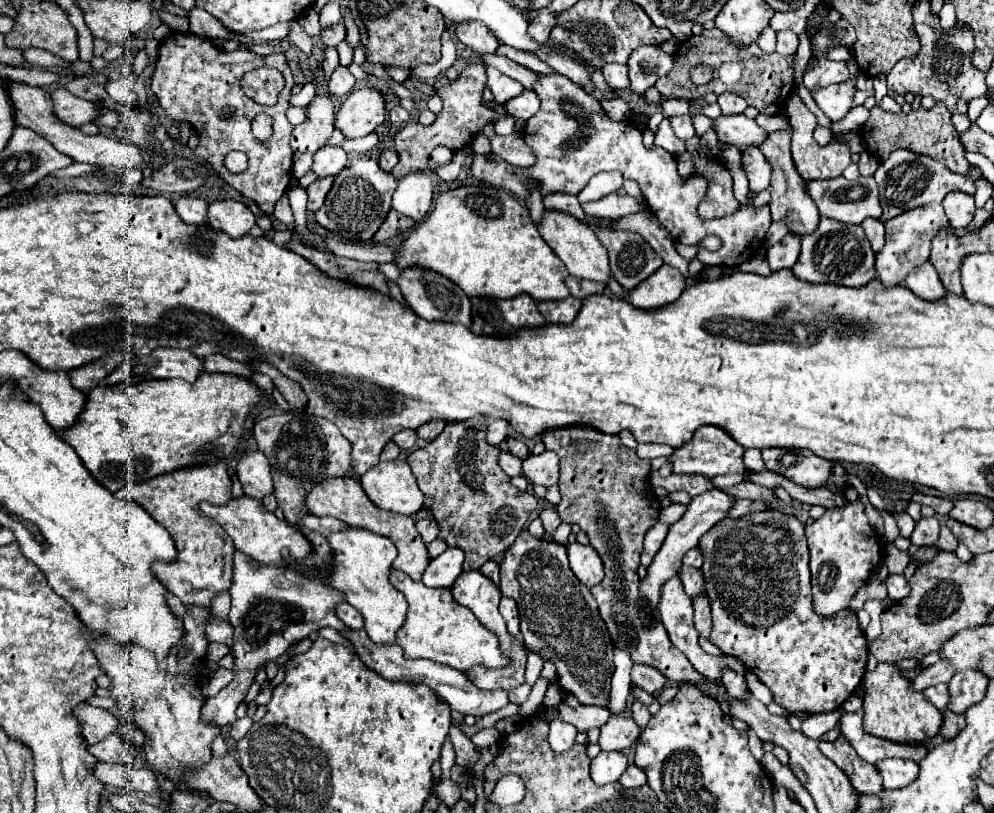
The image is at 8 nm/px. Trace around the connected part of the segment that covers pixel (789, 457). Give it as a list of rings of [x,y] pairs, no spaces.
[[[763,449],[763,461],[769,471],[785,475],[797,485],[815,489],[825,487],[831,477],[833,463],[829,459],[817,457],[811,451],[789,451],[789,449]]]

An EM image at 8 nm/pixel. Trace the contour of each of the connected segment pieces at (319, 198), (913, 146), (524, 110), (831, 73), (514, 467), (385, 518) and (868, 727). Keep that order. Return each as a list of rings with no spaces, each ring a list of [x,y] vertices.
[[[323,177],[323,179],[317,179],[313,185],[309,185],[309,189],[307,189],[307,193],[309,193],[307,209],[309,211],[321,209],[321,205],[325,203],[325,197],[329,193],[329,189],[333,187],[333,181],[335,181],[335,177]]]
[[[939,103],[929,111],[921,107],[911,113],[891,113],[891,111],[883,111],[879,105],[875,105],[871,109],[869,121],[861,129],[861,139],[865,143],[867,153],[877,157],[879,161],[885,161],[897,149],[907,149],[917,155],[933,157],[935,161],[939,161],[947,169],[951,169],[953,173],[969,177],[969,171],[971,171],[971,165],[965,159],[965,149],[951,123],[951,113],[947,113],[947,109],[943,109],[943,105],[939,105]]]
[[[525,89],[523,95],[519,95],[515,101],[507,101],[505,111],[517,119],[531,119],[541,109],[539,95],[535,91]]]
[[[813,51],[813,57],[819,59],[817,67],[803,75],[803,83],[811,93],[815,93],[815,91],[819,91],[823,87],[839,83],[839,81],[847,81],[849,71],[847,71],[845,63],[829,61],[825,57],[825,53],[817,53],[817,51]]]
[[[503,451],[501,455],[499,455],[499,465],[503,467],[503,471],[509,475],[509,477],[517,477],[517,475],[521,475],[523,471],[521,471],[521,459],[519,457],[513,457],[509,451]]]
[[[341,477],[339,479],[325,479],[323,483],[315,485],[313,491],[307,495],[307,507],[313,515],[319,515],[319,517],[331,515],[331,517],[345,521],[351,527],[367,529],[367,531],[373,531],[377,535],[389,537],[399,549],[399,557],[395,559],[393,567],[407,573],[413,581],[421,581],[427,565],[431,563],[431,557],[427,553],[427,545],[423,543],[423,539],[419,537],[419,533],[415,529],[415,519],[375,507],[375,503],[365,495],[363,487],[355,479],[341,479]]]
[[[879,663],[875,671],[865,675],[867,697],[863,701],[863,727],[867,733],[891,741],[923,741],[939,733],[943,723],[941,711],[931,701],[927,701],[923,691],[913,691],[911,683],[911,679],[903,677],[903,669],[897,663]]]

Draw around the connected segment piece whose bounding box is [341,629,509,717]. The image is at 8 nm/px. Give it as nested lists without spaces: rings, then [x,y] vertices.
[[[361,629],[361,631],[341,631],[347,639],[353,641],[353,645],[357,647],[357,653],[359,657],[363,659],[363,663],[369,667],[369,669],[375,669],[381,677],[389,679],[389,681],[405,681],[405,683],[421,683],[421,685],[427,685],[431,687],[435,693],[439,693],[449,705],[451,709],[467,715],[475,715],[475,717],[483,717],[491,711],[497,711],[501,707],[505,707],[509,703],[509,695],[507,691],[503,689],[495,689],[495,691],[487,691],[487,689],[479,689],[477,685],[473,685],[473,681],[469,679],[467,673],[463,671],[455,671],[447,665],[441,665],[441,663],[435,663],[431,659],[407,659],[403,655],[403,649],[399,645],[375,645],[367,633]]]

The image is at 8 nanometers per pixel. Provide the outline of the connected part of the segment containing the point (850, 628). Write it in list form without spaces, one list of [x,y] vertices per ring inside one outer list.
[[[747,515],[745,517],[737,517],[737,519],[723,519],[719,521],[719,525],[711,527],[701,539],[699,539],[699,549],[703,553],[703,575],[705,579],[705,587],[707,587],[707,597],[711,603],[711,611],[713,611],[713,631],[709,641],[713,645],[717,645],[725,655],[733,655],[737,659],[741,659],[745,663],[745,667],[755,673],[773,693],[775,701],[779,705],[783,705],[789,713],[797,713],[797,711],[805,711],[805,713],[827,713],[827,711],[835,711],[839,709],[851,695],[853,691],[859,687],[863,675],[865,675],[865,665],[867,665],[867,657],[869,657],[869,649],[867,649],[867,637],[863,633],[863,629],[859,627],[859,619],[851,609],[843,609],[837,615],[831,617],[819,617],[813,609],[813,595],[811,595],[811,571],[809,571],[809,547],[807,547],[807,537],[805,537],[805,527],[803,523],[795,517],[795,515],[781,515],[785,523],[773,527],[769,523],[755,523],[751,521]]]

